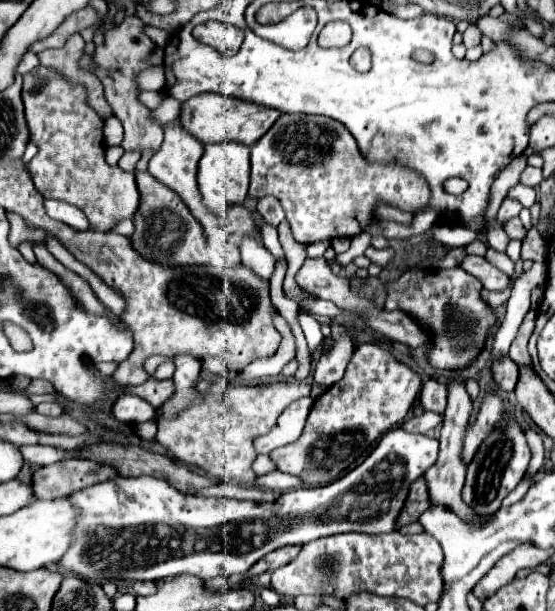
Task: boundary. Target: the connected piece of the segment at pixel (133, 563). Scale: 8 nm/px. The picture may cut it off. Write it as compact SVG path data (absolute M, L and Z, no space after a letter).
M403 427L391 429L387 435L381 437L381 441L377 443L375 451L353 471L349 471L345 477L333 481L331 485L323 485L323 487L299 487L299 489L291 489L287 493L281 495L281 499L277 503L253 503L253 501L237 501L237 499L225 499L225 497L199 497L199 495L183 495L179 491L175 491L167 481L163 479L155 479L155 477L117 477L113 481L107 483L99 483L93 487L87 487L83 491L77 491L75 495L71 495L69 499L81 507L83 517L77 525L77 533L75 533L75 541L69 547L69 551L63 555L63 559L59 561L65 569L81 575L83 579L95 579L95 581L103 581L103 579L131 579L131 581L157 581L157 579L165 579L171 575L179 575L179 573L193 573L201 579L215 579L215 577L227 577L227 575L243 575L251 569L251 565L255 565L261 557L265 557L267 553L285 547L285 545L305 545L309 541L321 539L321 537L329 537L329 535L337 535L337 533L391 533L395 531L395 519L405 503L405 497L409 493L409 485L419 479L429 467L433 467L437 463L437 455L439 455L439 441L427 435L413 435L403 431Z

